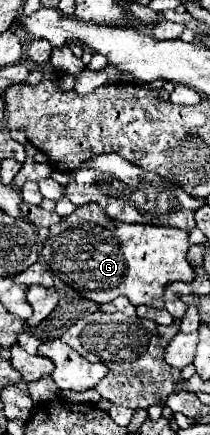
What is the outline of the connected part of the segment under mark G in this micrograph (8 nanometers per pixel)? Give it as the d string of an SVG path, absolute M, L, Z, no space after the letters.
M84 204L84 206L78 206L70 216L62 218L58 224L50 226L50 234L42 246L42 258L82 298L88 298L96 304L112 302L118 296L126 296L134 306L146 304L152 308L164 308L162 294L166 284L176 280L188 284L194 280L194 268L186 262L188 248L190 248L190 242L188 242L186 230L116 222L116 220L110 220L98 204Z

